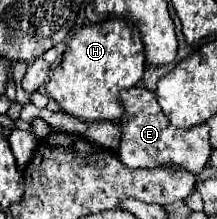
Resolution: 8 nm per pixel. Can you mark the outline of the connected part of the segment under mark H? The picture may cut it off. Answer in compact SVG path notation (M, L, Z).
M108 19L96 25L86 25L72 35L62 63L52 71L46 83L46 93L62 111L86 123L106 119L118 121L124 111L120 91L138 85L144 77L144 69L146 57L138 27L126 19Z

